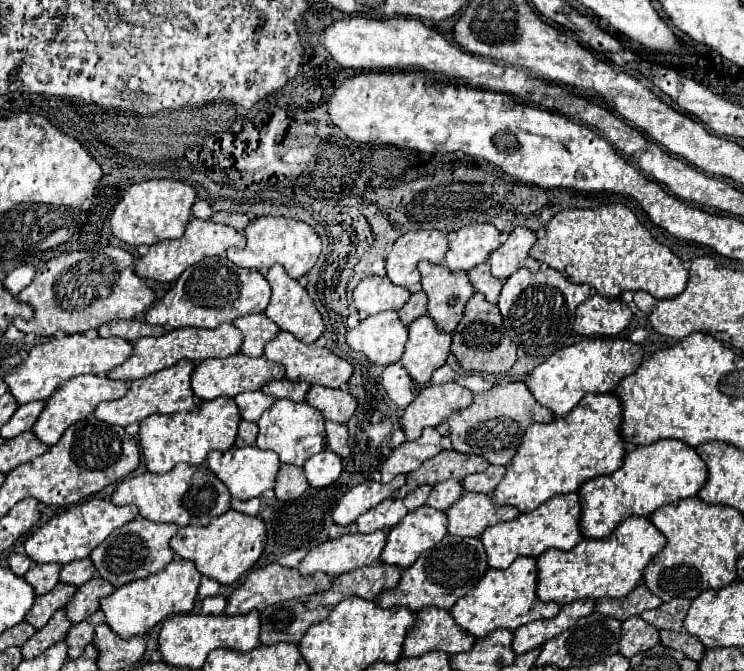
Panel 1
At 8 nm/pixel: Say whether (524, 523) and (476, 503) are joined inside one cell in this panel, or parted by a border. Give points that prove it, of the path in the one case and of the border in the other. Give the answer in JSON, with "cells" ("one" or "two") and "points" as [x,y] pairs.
{"cells":"two","points":[[479,537],[485,528],[500,524],[501,522],[514,520],[520,513]]}

